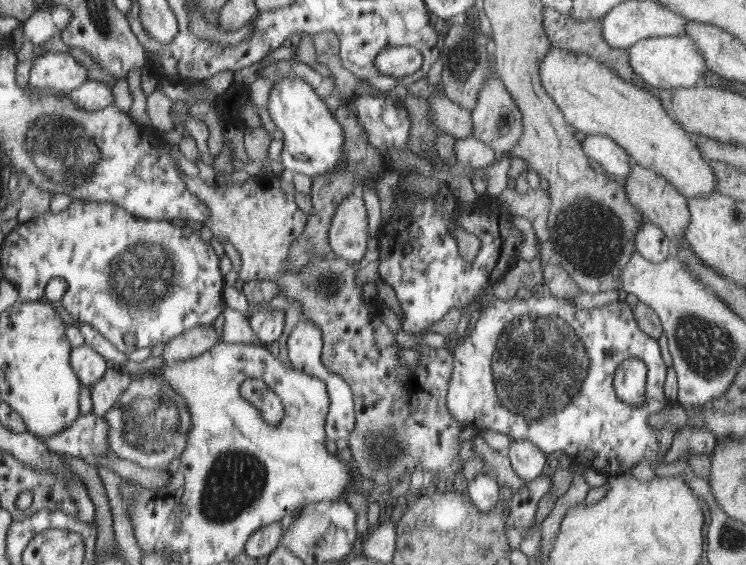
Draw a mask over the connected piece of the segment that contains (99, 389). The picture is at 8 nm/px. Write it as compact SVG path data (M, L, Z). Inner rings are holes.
M112 367L90 389L94 414L102 417L112 410L118 402L118 397L129 387L132 382L130 374L122 373L117 367Z

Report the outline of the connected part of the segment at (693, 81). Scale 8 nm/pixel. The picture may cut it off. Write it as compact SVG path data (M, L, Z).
M686 34L642 39L633 44L628 53L628 66L631 66L633 72L651 87L666 89L696 87L702 84L702 75L708 71L703 56Z

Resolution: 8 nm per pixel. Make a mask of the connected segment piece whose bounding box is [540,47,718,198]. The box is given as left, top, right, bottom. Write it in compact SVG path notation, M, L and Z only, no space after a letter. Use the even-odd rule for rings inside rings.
M549 48L547 55L541 60L541 83L545 91L556 101L558 108L565 112L565 118L570 125L585 135L604 135L613 139L626 151L632 162L650 171L661 174L669 184L672 184L684 198L706 198L716 191L714 169L709 160L702 159L700 150L690 142L690 135L686 133L678 122L674 122L666 113L660 99L634 83L616 76L610 68L600 62L594 62L586 54L574 54L565 48Z

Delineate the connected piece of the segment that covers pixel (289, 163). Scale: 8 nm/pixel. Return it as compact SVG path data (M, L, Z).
M286 77L276 81L270 90L268 112L277 129L284 133L282 166L286 175L306 174L315 179L318 175L334 172L342 166L346 156L346 134L326 103L312 86L300 77Z

